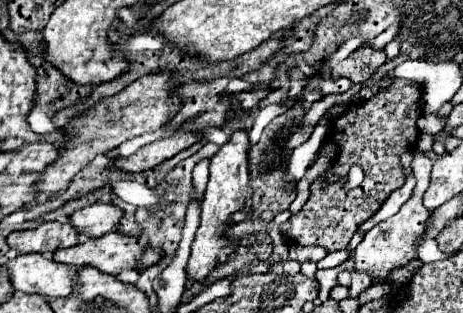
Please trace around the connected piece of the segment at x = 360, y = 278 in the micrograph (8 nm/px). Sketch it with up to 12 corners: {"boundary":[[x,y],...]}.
{"boundary":[[352,273],[350,297],[366,291],[372,279],[364,273]]}

